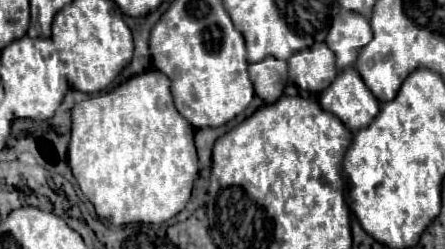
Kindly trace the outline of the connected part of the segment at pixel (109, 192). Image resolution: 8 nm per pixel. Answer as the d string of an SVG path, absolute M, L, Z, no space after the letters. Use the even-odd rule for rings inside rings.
M147 69L109 93L99 93L77 103L71 111L71 119L69 167L83 195L95 205L101 219L107 219L113 225L163 223L185 209L193 181L199 173L199 161L193 145L193 127L175 109L167 75L157 69Z

